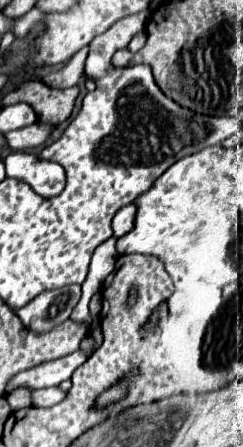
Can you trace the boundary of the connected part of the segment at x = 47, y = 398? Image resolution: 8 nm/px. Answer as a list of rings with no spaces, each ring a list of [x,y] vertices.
[[[53,387],[53,391],[49,389],[39,389],[31,393],[31,405],[33,407],[51,407],[59,403],[59,387]]]

